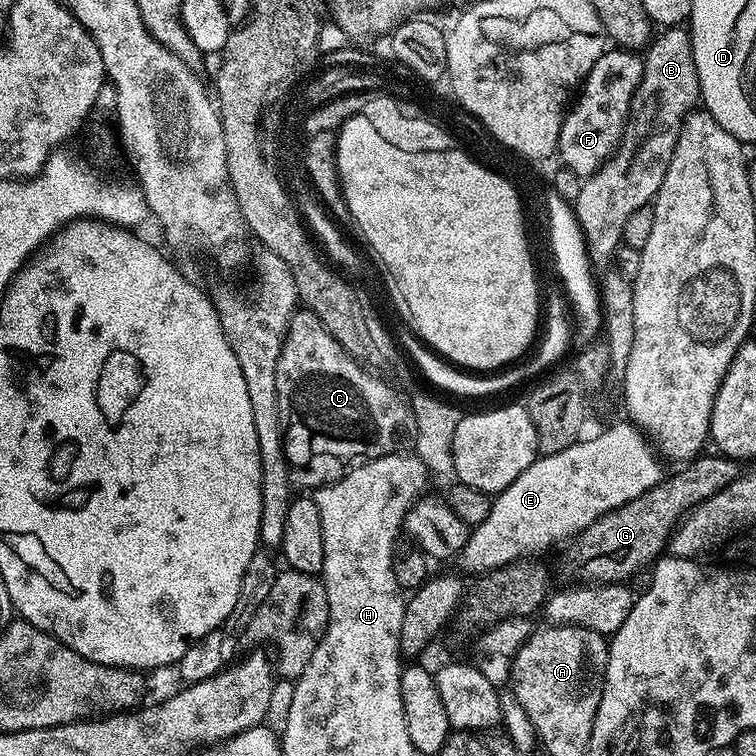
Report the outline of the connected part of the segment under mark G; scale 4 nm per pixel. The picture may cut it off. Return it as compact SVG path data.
M701 454L697 456L695 460L685 463L681 467L684 468L681 472L676 472L670 477L667 475L646 494L618 506L618 510L610 510L606 514L602 514L602 518L598 518L585 532L580 533L571 541L570 547L572 549L564 556L564 576L568 579L565 581L623 584L631 581L630 578L635 572L642 571L644 567L645 571L649 565L659 560L667 549L668 541L676 531L677 524L684 519L685 515L693 508L697 508L702 502L706 502L706 498L714 498L714 494L718 494L718 490L726 490L726 486L730 486L737 476L741 475L742 468L737 461L723 454L715 455Z

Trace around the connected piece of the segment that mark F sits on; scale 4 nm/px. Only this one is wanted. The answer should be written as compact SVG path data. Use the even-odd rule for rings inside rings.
M616 46L605 50L598 62L594 62L574 103L564 114L558 156L559 159L564 159L562 164L565 169L581 178L587 178L599 171L615 154L620 147L620 141L624 139L624 129L630 119L633 97L642 82L643 74L644 56L636 50L625 50Z

